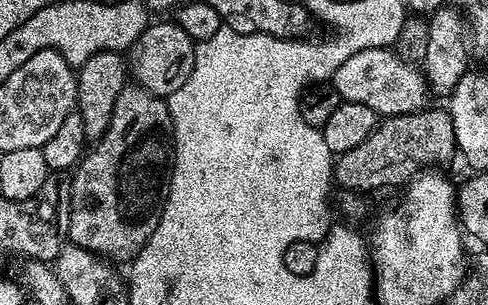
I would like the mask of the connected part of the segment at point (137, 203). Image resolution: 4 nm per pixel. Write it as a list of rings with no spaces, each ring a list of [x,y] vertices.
[[[137,85],[126,86],[120,97],[116,97],[116,109],[112,109],[108,129],[99,139],[93,140],[92,146],[69,176],[69,242],[75,247],[96,253],[104,260],[129,264],[140,253],[140,249],[144,249],[156,225],[160,225],[166,195],[170,192],[170,168],[173,165],[174,122],[165,98]]]

